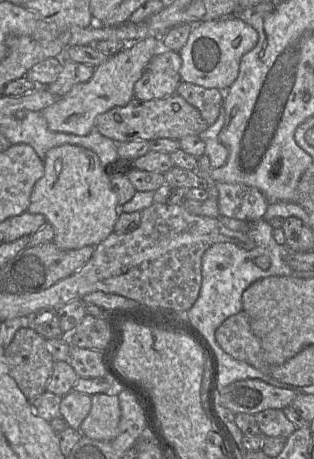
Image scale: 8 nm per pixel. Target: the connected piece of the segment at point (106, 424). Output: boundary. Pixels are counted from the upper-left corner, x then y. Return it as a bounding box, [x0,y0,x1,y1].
[79,393,120,441]

